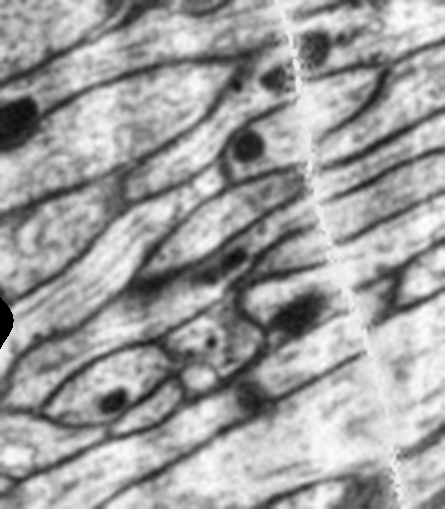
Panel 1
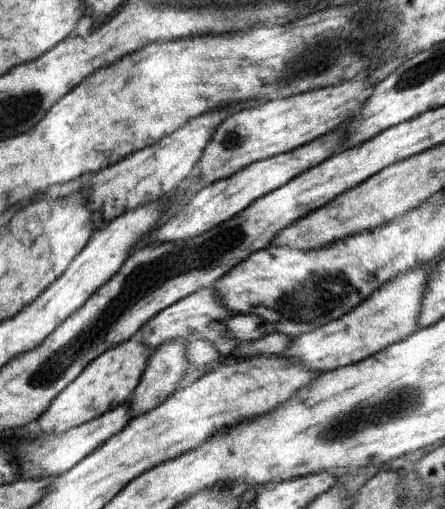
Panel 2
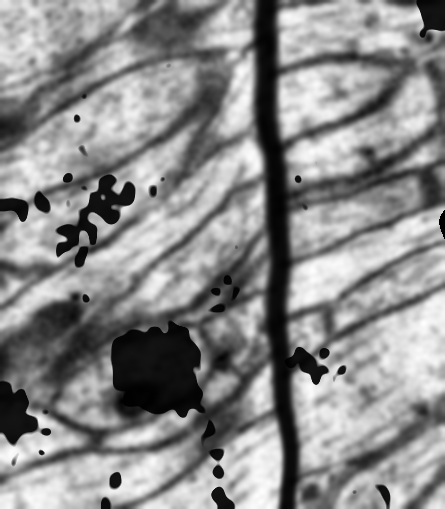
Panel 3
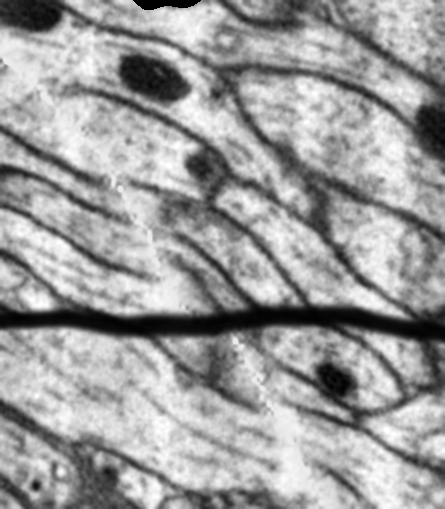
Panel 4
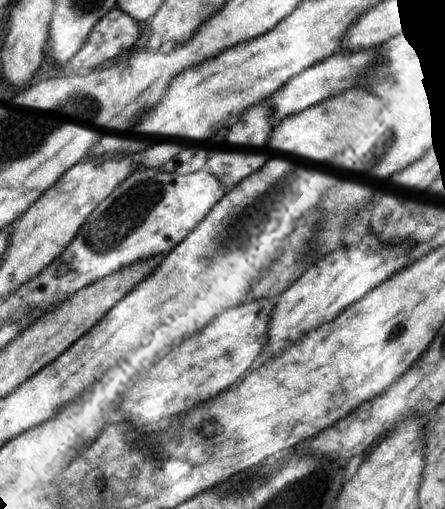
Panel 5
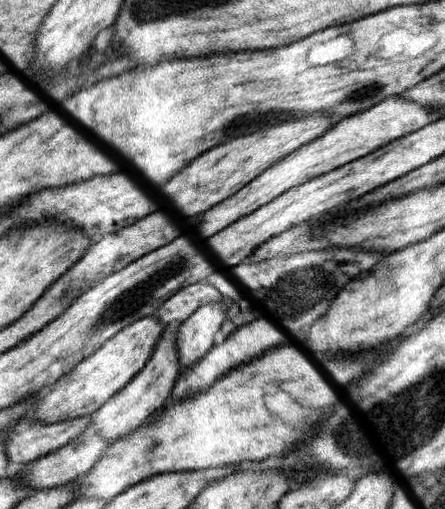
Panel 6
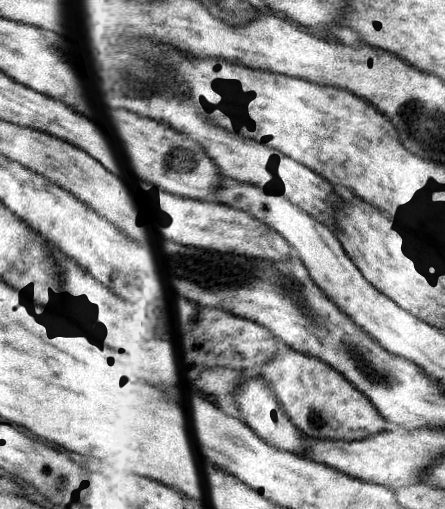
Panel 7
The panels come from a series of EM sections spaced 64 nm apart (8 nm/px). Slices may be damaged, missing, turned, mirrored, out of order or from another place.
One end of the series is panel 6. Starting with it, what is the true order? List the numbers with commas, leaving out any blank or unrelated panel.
6, 5, 2, 7, 1, 4, 3

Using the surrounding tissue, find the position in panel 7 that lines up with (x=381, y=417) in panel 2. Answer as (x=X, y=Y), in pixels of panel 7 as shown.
(x=88, y=409)

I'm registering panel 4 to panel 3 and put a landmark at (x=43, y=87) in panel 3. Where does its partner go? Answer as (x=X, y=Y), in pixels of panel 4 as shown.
(x=420, y=89)

